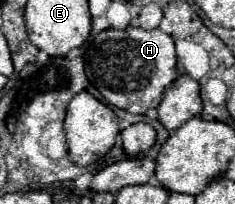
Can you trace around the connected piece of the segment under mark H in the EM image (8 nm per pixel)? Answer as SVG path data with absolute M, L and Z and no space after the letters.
M128 25L126 29L104 29L92 35L84 53L86 77L108 103L130 113L146 113L156 99L176 79L174 41L162 29L142 29Z

